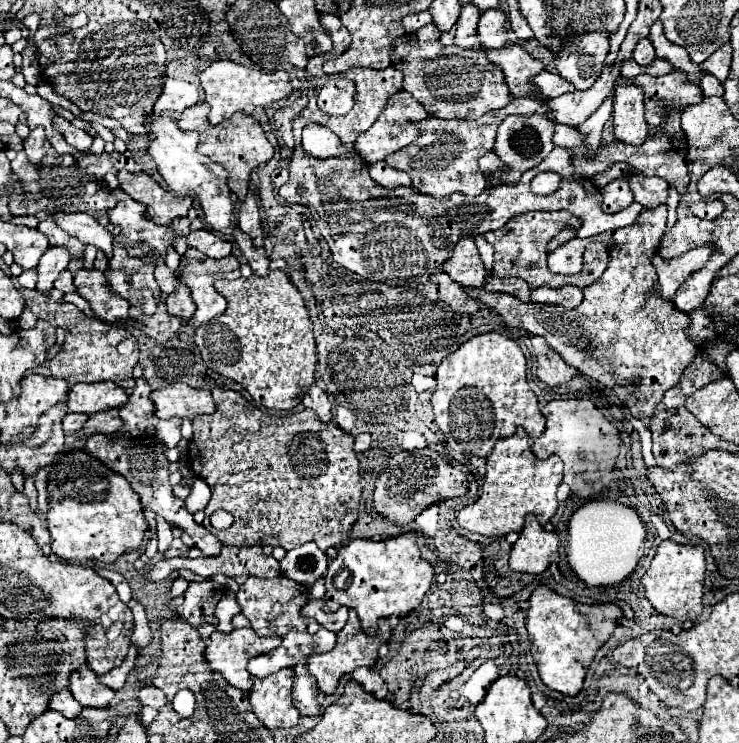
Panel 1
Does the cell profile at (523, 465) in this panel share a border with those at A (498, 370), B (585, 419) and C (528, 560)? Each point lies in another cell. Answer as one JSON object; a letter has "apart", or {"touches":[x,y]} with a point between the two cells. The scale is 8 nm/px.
{"A":{"touches":[510,435]},"B":{"touches":[548,457]},"C":{"touches":[536,519]}}

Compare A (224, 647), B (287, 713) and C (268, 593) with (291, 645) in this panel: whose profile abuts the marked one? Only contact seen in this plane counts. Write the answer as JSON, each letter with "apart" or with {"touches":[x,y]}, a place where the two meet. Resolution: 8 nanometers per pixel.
{"A":{"touches":[259,655]},"B":{"touches":[273,673]},"C":{"touches":[299,632]}}

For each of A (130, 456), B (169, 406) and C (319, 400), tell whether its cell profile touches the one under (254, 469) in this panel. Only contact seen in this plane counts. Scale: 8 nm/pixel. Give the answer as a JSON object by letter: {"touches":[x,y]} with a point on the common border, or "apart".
{"A":{"touches":[219,538]},"B":{"touches":[203,414]},"C":{"touches":[318,416]}}

